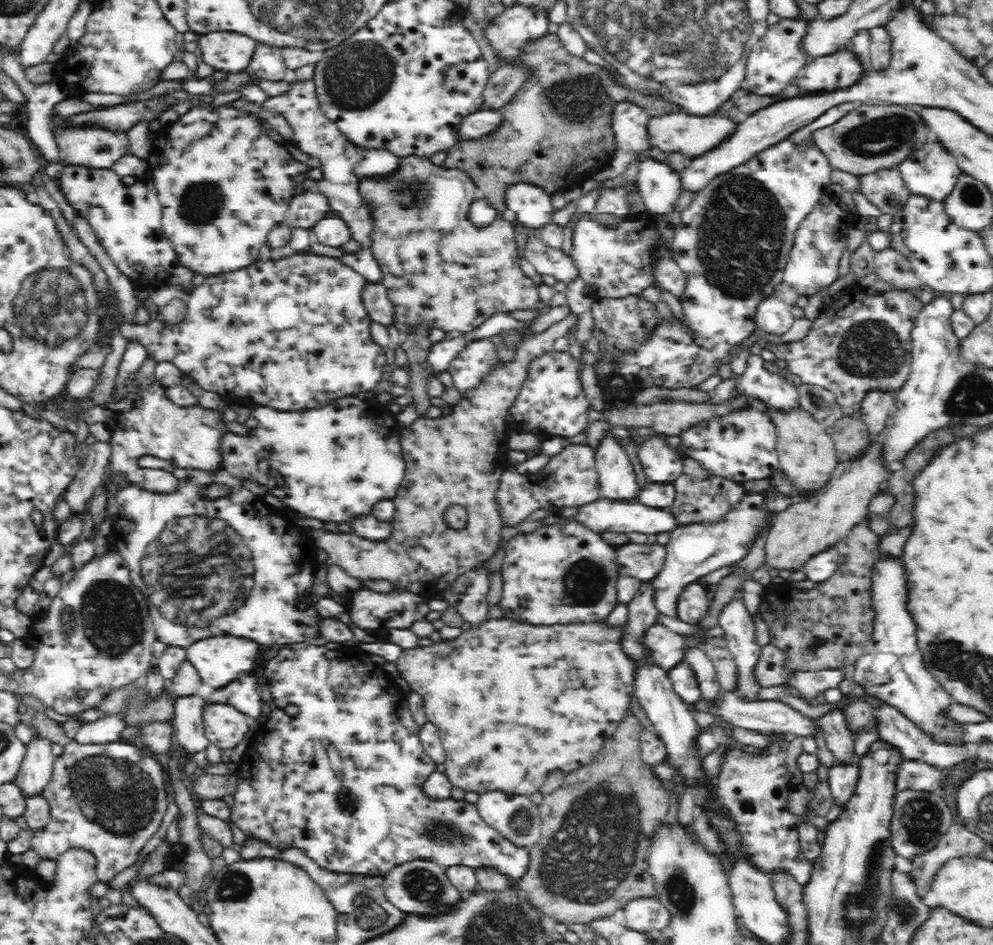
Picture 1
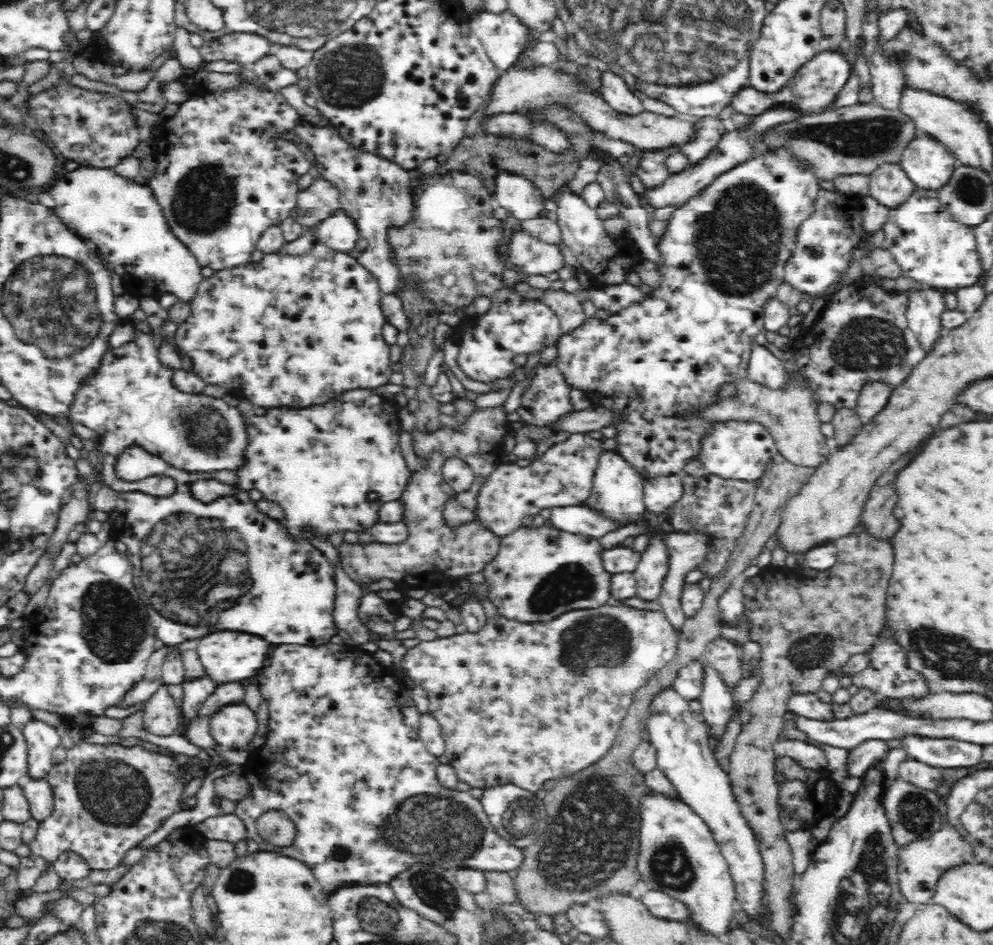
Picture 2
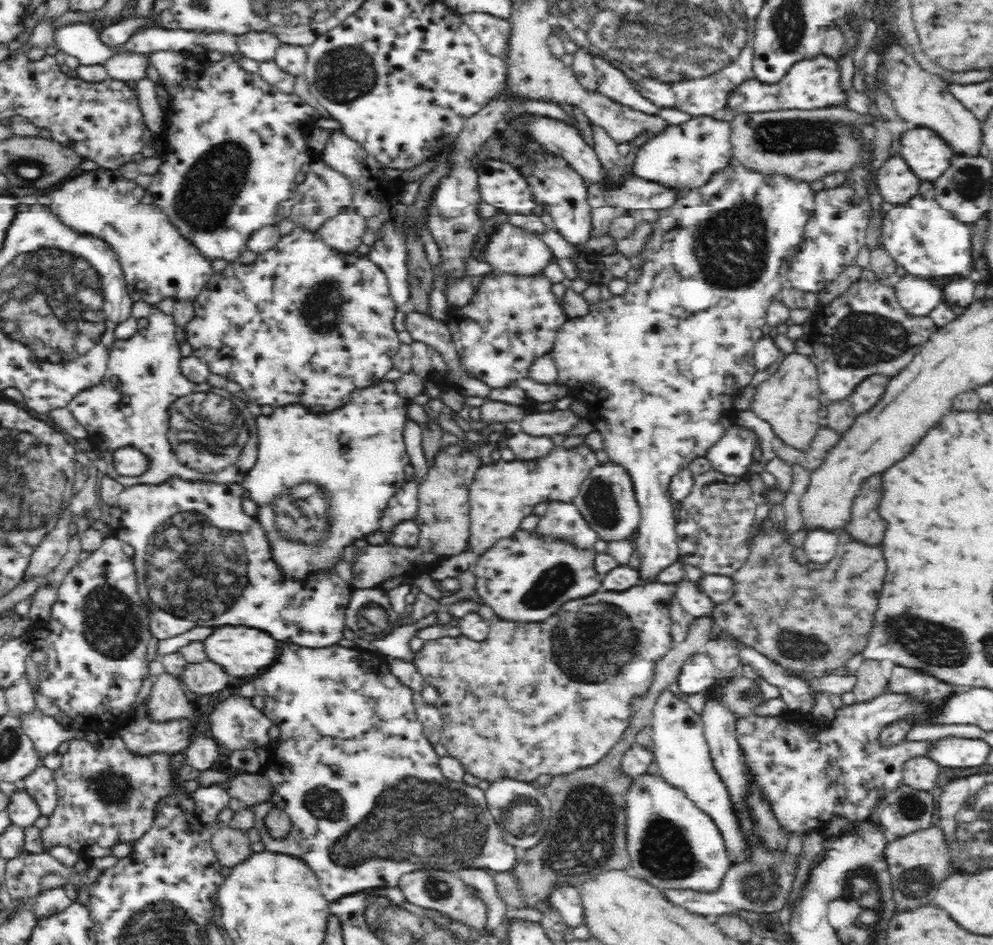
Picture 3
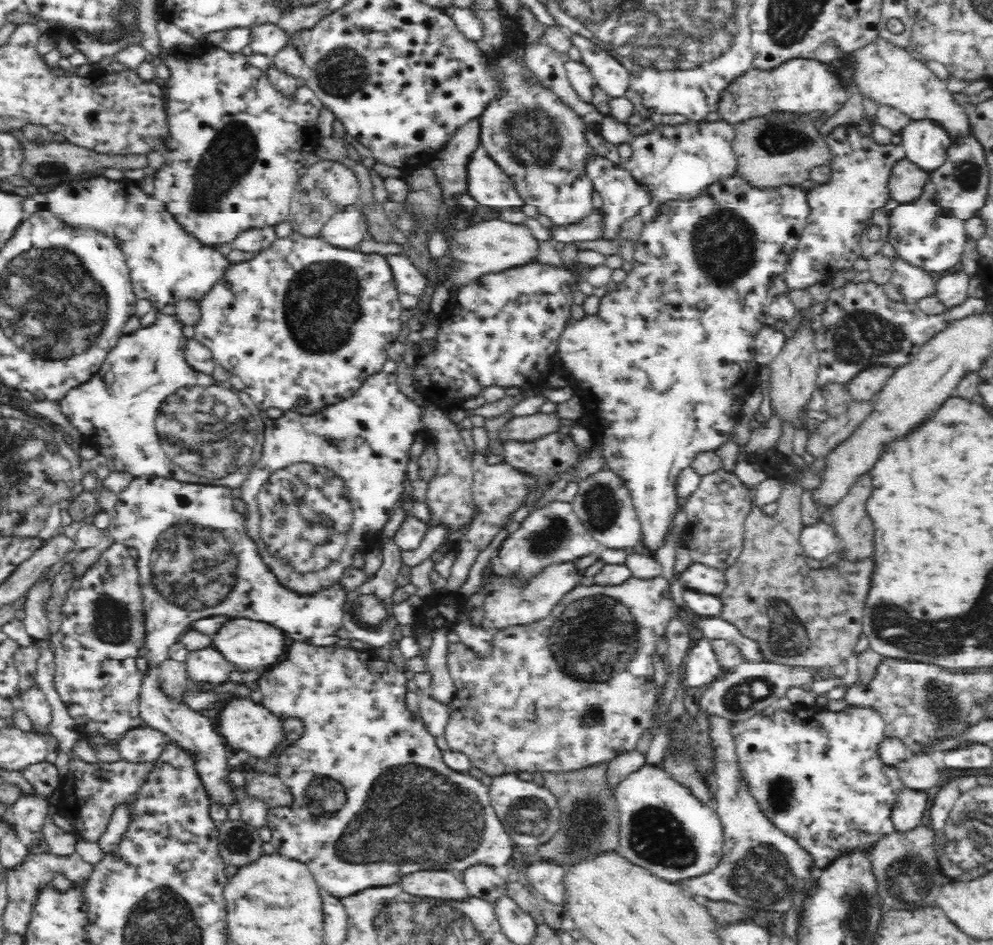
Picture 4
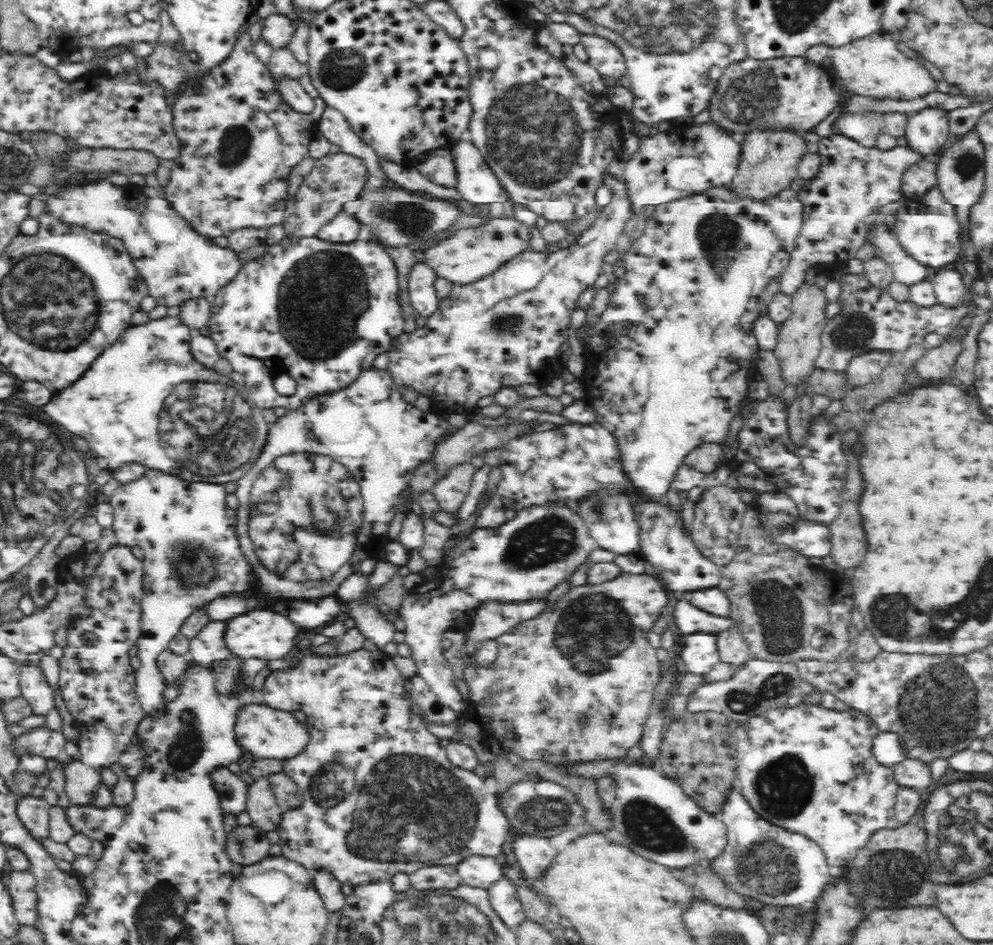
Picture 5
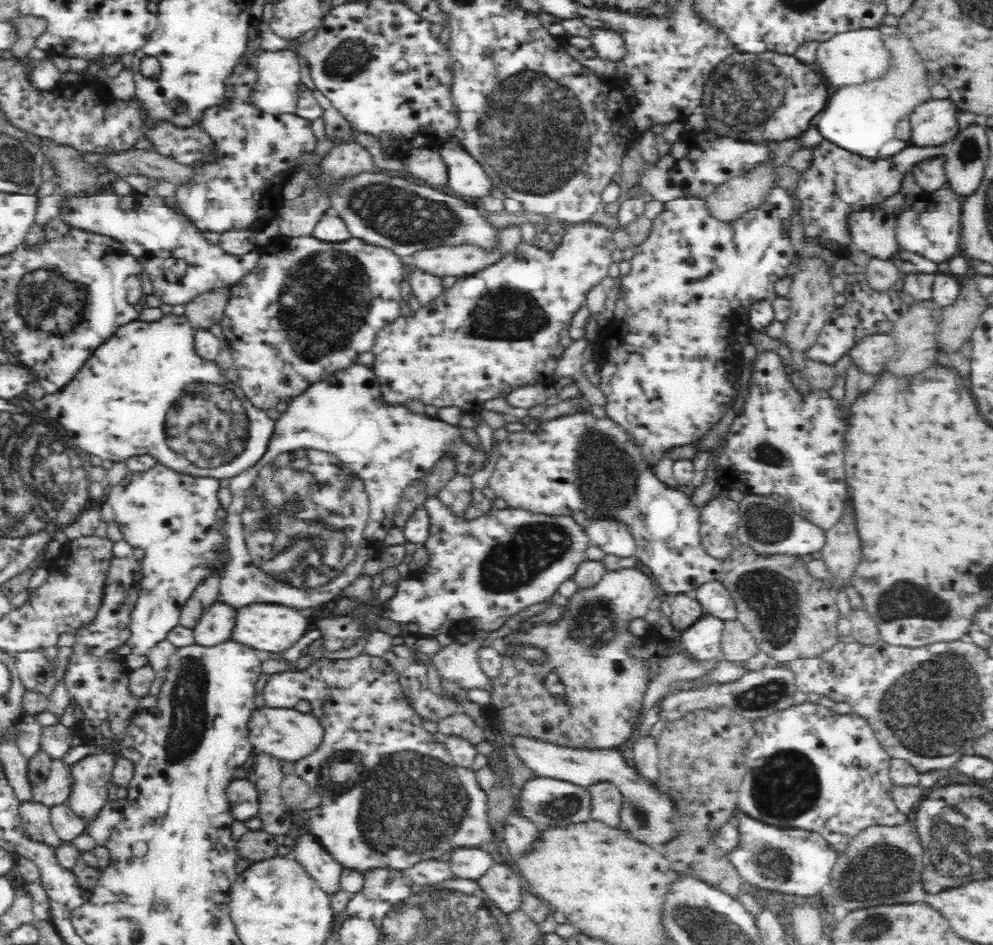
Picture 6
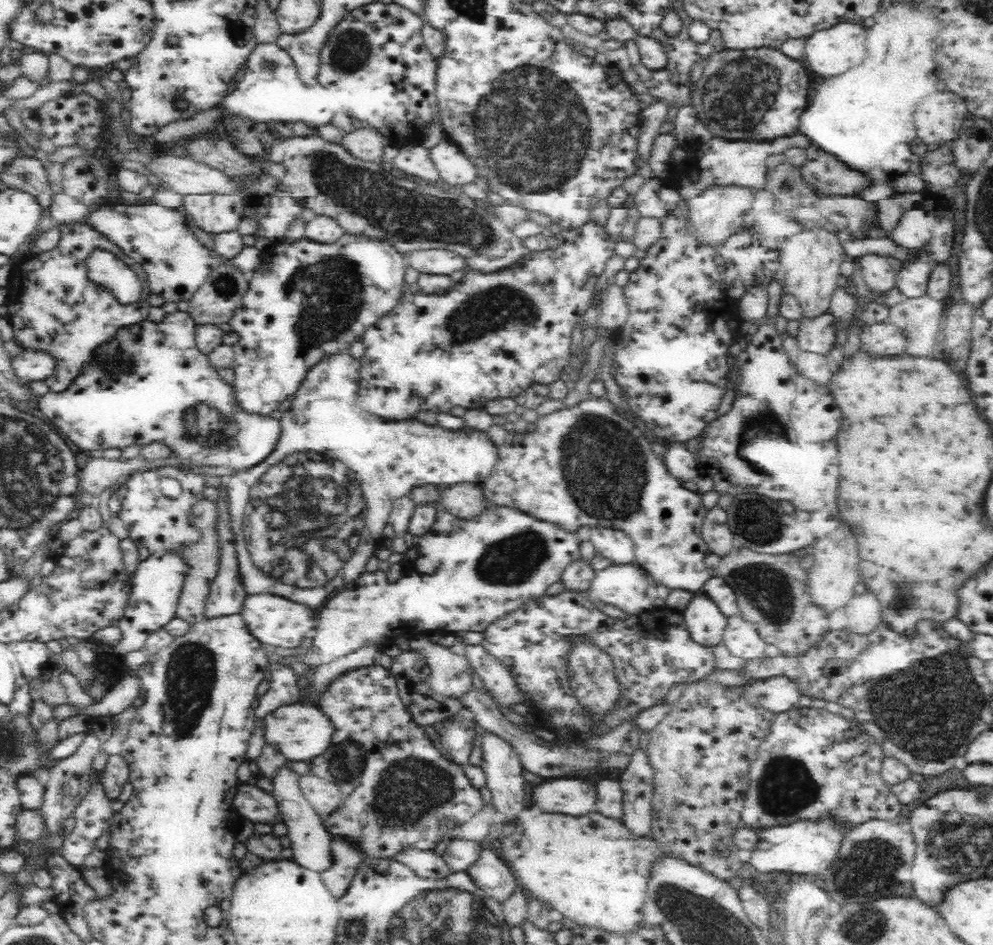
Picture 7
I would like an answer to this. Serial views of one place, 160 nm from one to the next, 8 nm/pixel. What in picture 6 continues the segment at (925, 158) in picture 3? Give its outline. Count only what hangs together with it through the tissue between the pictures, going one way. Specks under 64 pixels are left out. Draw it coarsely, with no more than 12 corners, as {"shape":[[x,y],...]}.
{"shape":[[927,100],[909,116],[911,144],[950,144],[960,107]]}

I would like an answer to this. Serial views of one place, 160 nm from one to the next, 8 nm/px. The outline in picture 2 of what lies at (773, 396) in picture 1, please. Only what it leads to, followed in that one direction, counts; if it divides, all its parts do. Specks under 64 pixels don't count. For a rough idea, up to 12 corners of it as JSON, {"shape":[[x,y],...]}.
{"shape":[[754,345],[747,378],[775,389],[788,366],[764,345]]}

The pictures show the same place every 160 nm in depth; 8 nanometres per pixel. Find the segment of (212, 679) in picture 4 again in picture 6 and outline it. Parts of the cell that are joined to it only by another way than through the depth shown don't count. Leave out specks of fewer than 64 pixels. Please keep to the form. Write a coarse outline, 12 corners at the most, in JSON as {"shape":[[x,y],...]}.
{"shape":[[214,601],[193,628],[209,647],[230,638],[238,609]]}

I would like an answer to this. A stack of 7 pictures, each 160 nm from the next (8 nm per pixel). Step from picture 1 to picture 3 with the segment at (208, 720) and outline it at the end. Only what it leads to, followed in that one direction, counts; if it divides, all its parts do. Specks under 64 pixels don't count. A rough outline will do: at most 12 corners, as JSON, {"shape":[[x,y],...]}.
{"shape":[[230,696],[210,715],[230,751],[262,750],[272,720],[250,698]]}

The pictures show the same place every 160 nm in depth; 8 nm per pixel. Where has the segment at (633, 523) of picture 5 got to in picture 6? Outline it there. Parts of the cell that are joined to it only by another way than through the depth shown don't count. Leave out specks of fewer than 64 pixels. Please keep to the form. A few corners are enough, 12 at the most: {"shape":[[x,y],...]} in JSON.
{"shape":[[602,518],[587,521],[590,544],[606,555],[634,557],[626,525]]}

